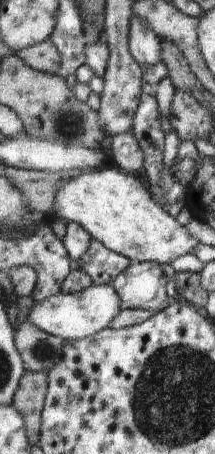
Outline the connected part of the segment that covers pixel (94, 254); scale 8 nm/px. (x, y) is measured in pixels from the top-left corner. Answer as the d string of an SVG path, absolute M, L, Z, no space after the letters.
M94 240L82 259L80 269L93 277L94 284L114 285L116 278L131 265L129 257L112 251L101 241Z

